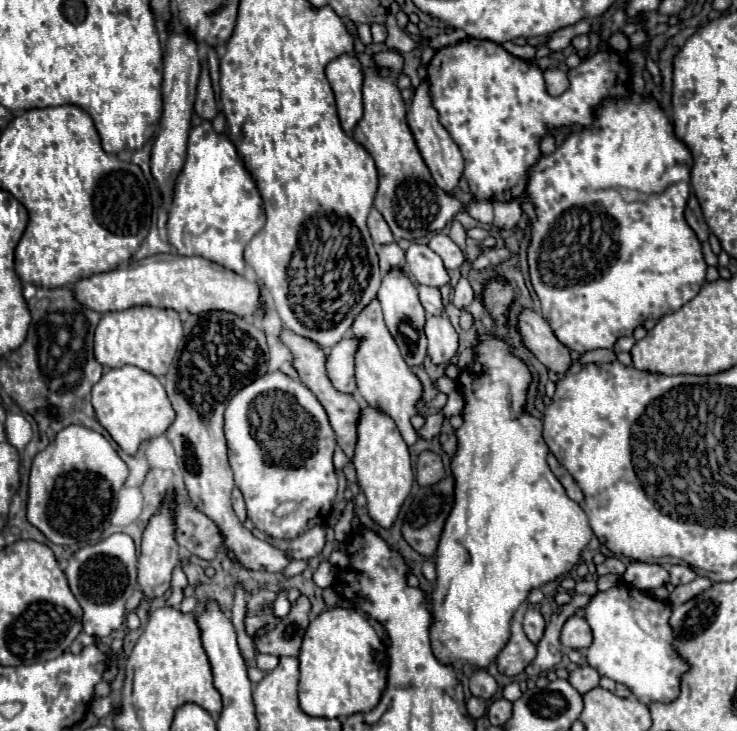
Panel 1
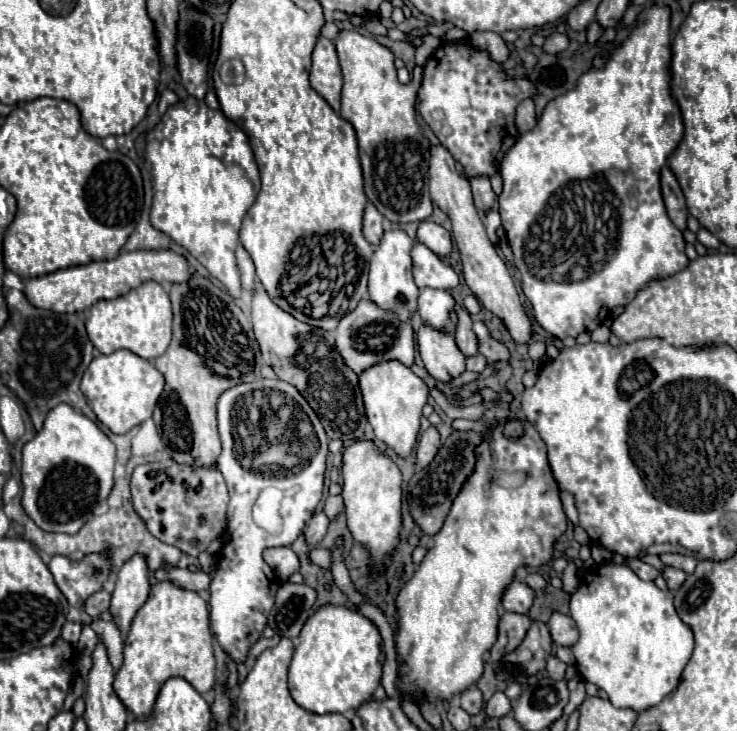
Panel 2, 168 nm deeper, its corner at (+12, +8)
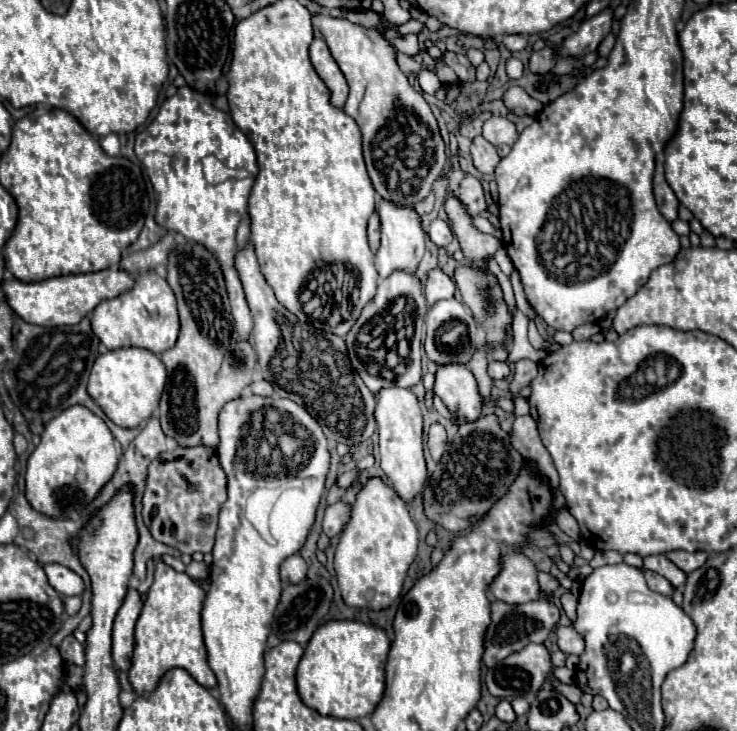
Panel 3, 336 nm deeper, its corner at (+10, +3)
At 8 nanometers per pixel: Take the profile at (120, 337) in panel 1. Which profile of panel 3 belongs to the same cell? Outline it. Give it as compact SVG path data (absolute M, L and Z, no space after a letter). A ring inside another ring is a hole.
M156 273L140 275L128 293L102 301L92 311L90 321L96 337L110 351L122 347L142 347L142 349L150 349L154 355L160 355L176 345L178 331L180 331L176 297L170 285Z

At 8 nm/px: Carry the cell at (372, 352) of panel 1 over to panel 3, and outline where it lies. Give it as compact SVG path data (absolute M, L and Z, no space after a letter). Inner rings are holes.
M388 387L378 391L378 401L374 409L374 419L380 435L380 465L396 489L396 493L408 501L418 495L426 481L426 463L422 455L422 411L418 405L418 397L412 389Z

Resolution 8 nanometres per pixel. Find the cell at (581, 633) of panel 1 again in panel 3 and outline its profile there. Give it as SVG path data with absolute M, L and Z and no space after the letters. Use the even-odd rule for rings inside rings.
M572 625L556 627L556 643L558 643L560 651L564 651L566 655L580 655L584 651L584 641L574 631Z

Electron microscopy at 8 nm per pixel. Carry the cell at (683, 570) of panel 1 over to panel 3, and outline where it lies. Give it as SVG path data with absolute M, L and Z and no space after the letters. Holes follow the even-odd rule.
M670 551L666 553L666 557L680 567L684 573L692 573L694 569L702 567L706 563L706 553L698 551L698 553L686 553L686 551Z

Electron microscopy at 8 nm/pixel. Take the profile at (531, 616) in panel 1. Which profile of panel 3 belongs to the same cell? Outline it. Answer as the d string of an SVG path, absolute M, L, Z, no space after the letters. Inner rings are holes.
M508 553L502 557L502 571L490 585L490 593L498 601L510 605L528 603L540 597L534 563L522 553Z

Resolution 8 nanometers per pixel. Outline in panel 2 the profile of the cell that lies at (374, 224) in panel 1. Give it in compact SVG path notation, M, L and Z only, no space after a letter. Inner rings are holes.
M368 202L366 210L364 210L364 238L370 244L378 244L380 236L384 234L384 220L382 214L376 210L376 206L372 202Z

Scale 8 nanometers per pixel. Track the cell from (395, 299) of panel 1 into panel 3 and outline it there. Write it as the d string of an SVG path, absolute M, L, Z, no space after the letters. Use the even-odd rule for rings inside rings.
M380 201L378 203L378 215L382 221L382 245L376 253L376 271L382 279L390 277L394 271L404 271L404 273L414 273L422 255L424 255L424 243L426 243L426 233L422 231L420 217L412 207L396 207L390 201Z

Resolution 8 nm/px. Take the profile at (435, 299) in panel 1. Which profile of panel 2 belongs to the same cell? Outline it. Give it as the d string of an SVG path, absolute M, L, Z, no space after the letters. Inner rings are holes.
M424 288L418 298L418 312L422 320L446 334L454 334L458 326L458 314L456 314L456 300L448 290L434 290Z

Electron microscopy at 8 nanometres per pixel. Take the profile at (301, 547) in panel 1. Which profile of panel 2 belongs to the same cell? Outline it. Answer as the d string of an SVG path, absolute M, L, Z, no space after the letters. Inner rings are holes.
M316 512L316 514L312 516L312 520L306 524L306 530L304 530L306 540L308 540L310 544L318 544L318 542L324 538L324 534L326 534L328 524L330 524L328 516L326 516L324 512Z

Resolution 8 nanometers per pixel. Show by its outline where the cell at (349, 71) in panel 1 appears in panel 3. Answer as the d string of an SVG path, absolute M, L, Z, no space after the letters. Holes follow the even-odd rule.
M314 39L312 41L310 61L312 61L316 73L320 75L320 79L330 89L330 103L338 109L344 107L344 101L348 97L348 85L346 85L346 79L344 79L342 71L336 65L334 57L330 55L330 49L328 49L324 39Z

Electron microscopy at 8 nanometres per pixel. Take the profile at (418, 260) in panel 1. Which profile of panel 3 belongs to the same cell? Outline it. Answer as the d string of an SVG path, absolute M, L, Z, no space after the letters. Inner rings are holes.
M436 267L428 273L428 281L426 281L426 287L424 287L424 295L426 295L428 305L432 305L440 299L454 297L454 291L456 291L454 281L440 267Z

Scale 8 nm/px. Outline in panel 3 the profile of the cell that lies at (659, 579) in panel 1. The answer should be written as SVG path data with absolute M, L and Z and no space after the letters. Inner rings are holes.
M644 569L644 577L646 577L646 583L648 583L648 587L650 587L652 591L658 591L658 593L662 593L662 595L666 595L666 597L672 595L672 589L674 589L674 587L672 587L662 575Z

